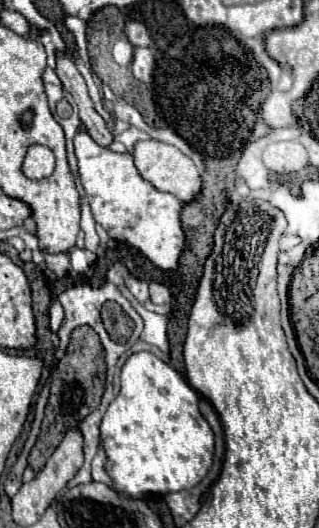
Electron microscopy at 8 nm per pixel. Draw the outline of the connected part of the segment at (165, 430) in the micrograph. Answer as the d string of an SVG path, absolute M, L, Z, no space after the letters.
M151 352L131 354L123 364L121 390L103 416L101 440L107 456L105 472L113 480L117 494L125 498L147 498L151 494L189 490L205 478L213 462L213 432L199 412L199 394L175 368Z

